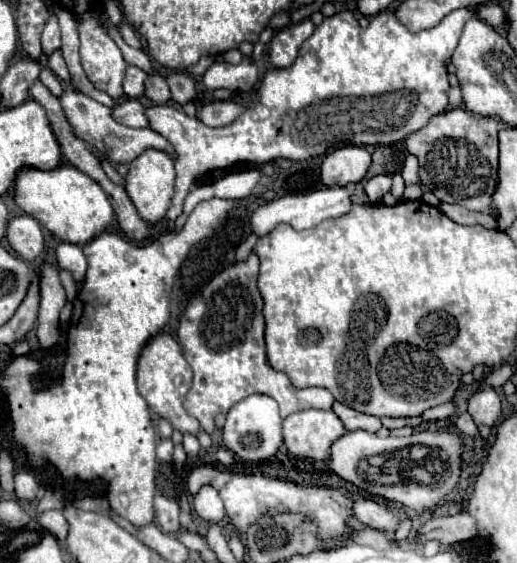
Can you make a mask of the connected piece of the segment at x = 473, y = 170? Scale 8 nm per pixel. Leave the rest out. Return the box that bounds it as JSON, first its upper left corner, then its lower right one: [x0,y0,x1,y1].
[406,107,500,219]

